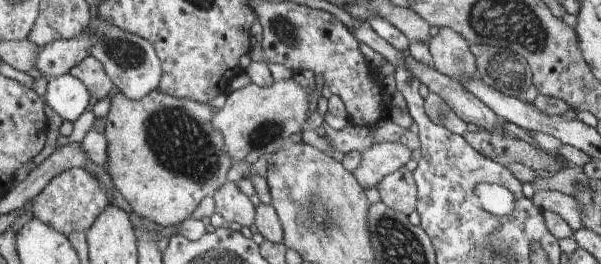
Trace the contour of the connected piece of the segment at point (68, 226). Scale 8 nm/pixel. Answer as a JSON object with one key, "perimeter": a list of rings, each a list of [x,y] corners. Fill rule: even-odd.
{"perimeter":[[[69,168],[56,175],[33,199],[32,212],[35,218],[57,228],[67,236],[79,230],[87,231],[90,225],[110,205],[109,195],[85,168]]]}

